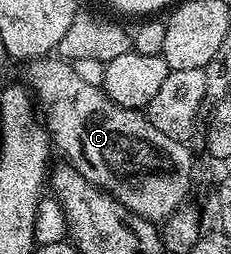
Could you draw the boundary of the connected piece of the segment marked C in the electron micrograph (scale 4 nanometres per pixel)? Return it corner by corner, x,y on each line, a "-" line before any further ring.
58,55
39,57
27,64
25,84
32,90
32,96
44,118
46,132
55,150
63,153
65,160
74,169
103,193
109,193
115,201
128,207
145,221
161,223
172,215
181,205
187,204
190,184
194,181
194,157
190,154
190,145
168,139
152,127
149,116
137,109
125,109
114,105
97,84
89,85
74,69
69,60

